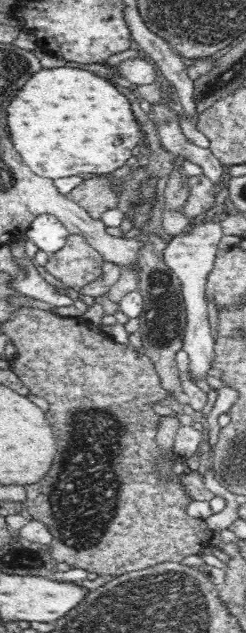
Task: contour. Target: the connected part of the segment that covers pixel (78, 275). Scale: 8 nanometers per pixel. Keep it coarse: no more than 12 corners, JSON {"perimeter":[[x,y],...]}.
{"perimeter":[[69,234],[43,266],[78,292],[102,277],[103,257],[81,235]]}

